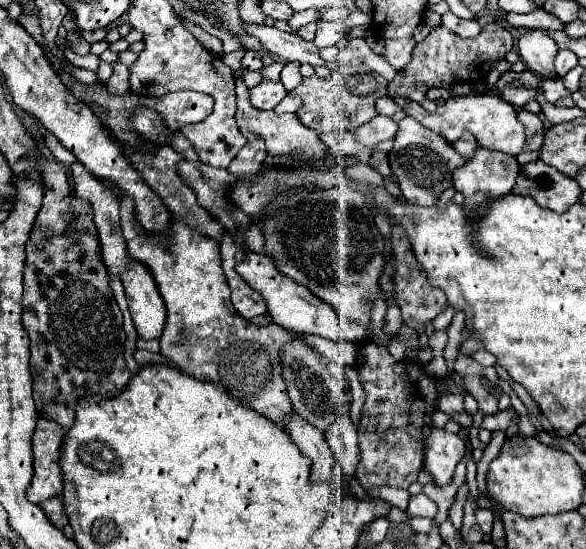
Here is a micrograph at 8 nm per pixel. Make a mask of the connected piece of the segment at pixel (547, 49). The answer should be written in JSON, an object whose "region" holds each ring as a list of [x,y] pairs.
{"region":[[[532,29],[518,37],[518,51],[524,65],[538,73],[540,77],[554,77],[554,57],[558,53],[558,45],[546,31]]]}

